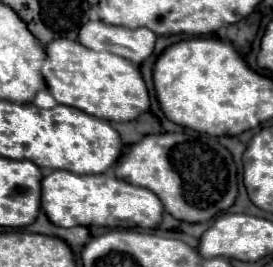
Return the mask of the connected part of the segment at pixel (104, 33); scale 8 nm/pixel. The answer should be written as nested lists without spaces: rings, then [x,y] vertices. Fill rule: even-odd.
[[[102,20],[86,22],[80,28],[80,44],[96,52],[112,52],[140,66],[154,52],[156,34],[148,28],[124,28],[112,26]]]

